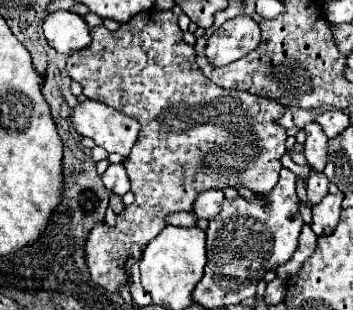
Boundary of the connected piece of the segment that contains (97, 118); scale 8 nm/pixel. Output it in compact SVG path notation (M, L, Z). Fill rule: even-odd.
M90 99L74 107L72 121L80 135L94 139L98 147L122 157L130 155L140 133L136 119L130 119L112 107Z

